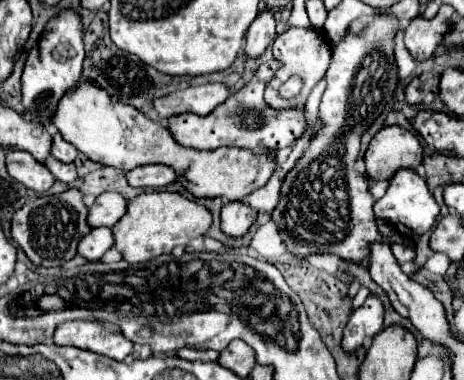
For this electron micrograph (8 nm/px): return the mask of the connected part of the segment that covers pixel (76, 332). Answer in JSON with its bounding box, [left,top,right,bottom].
[54,322,134,360]

